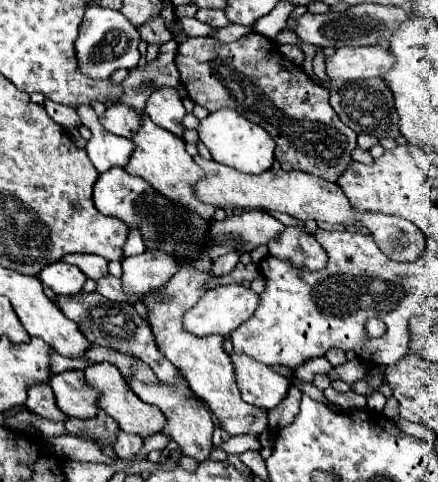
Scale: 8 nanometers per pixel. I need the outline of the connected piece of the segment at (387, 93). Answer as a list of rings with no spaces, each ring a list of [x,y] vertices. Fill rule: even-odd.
[[[328,78],[330,106],[338,114],[338,118],[352,128],[356,134],[370,134],[380,138],[398,138],[398,112],[394,108],[394,96],[388,84],[382,78],[358,80],[358,82],[342,82],[338,78]]]

